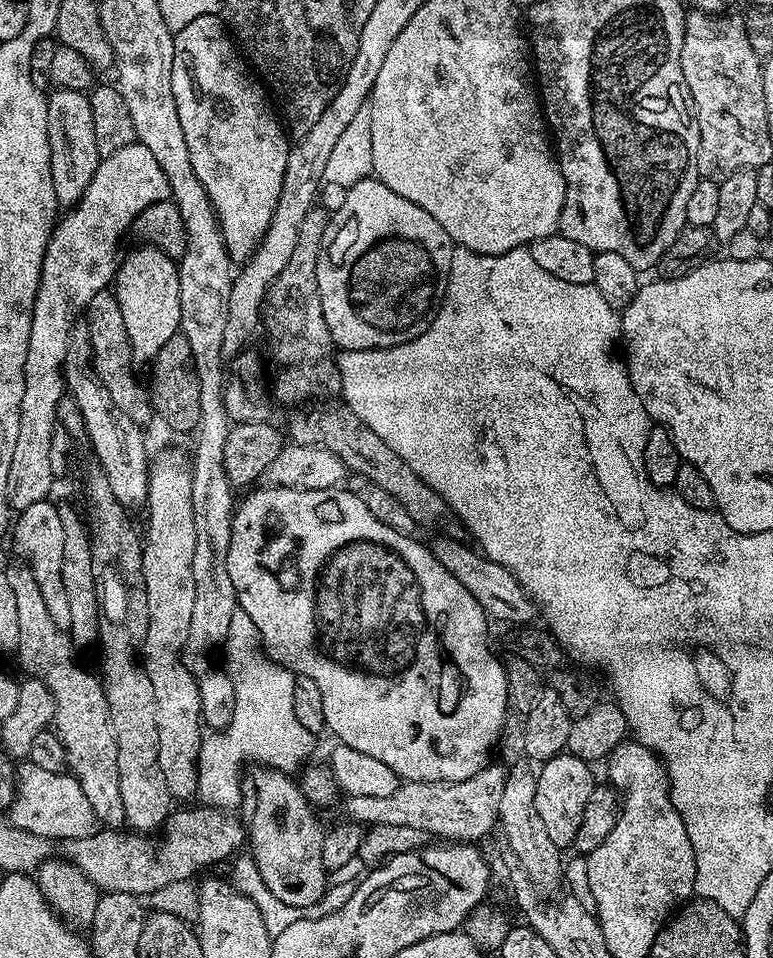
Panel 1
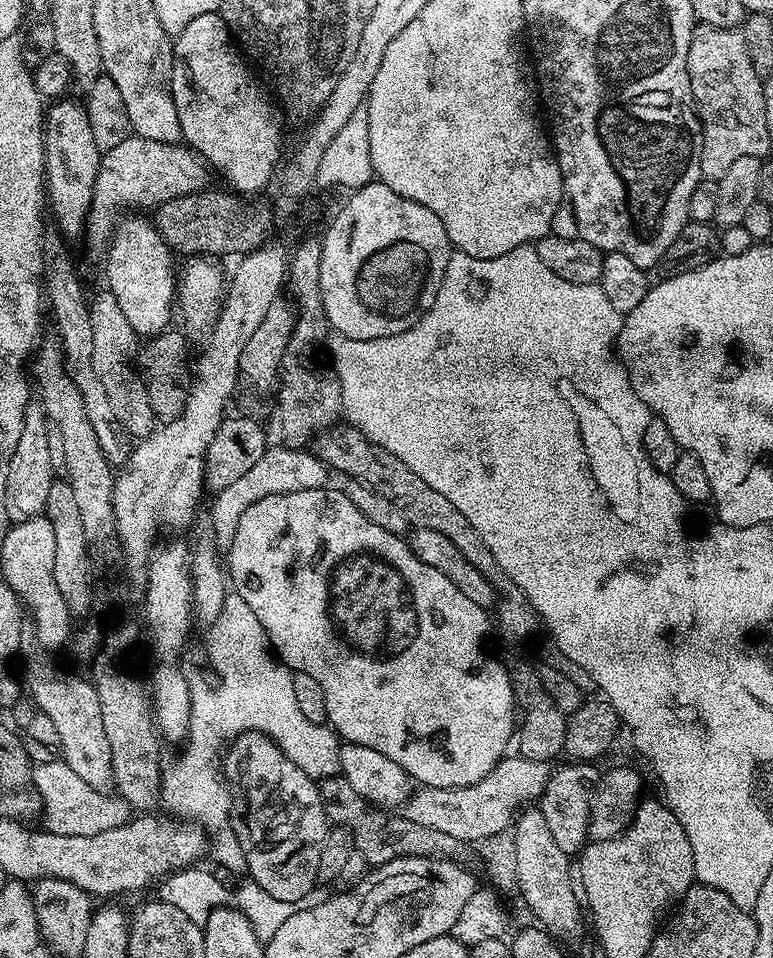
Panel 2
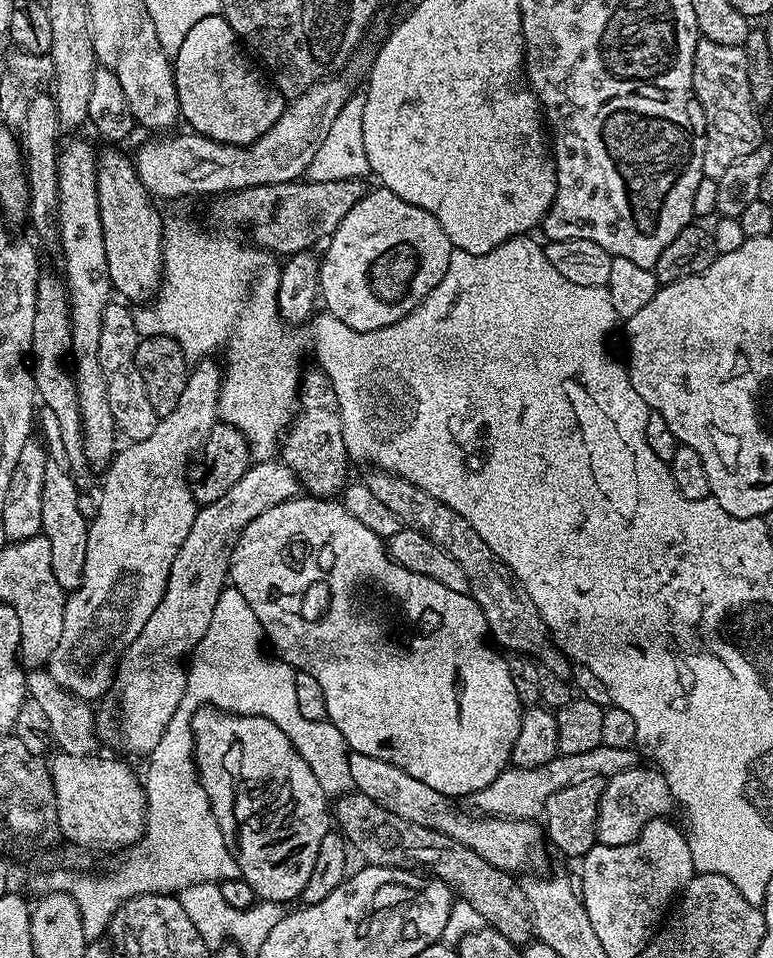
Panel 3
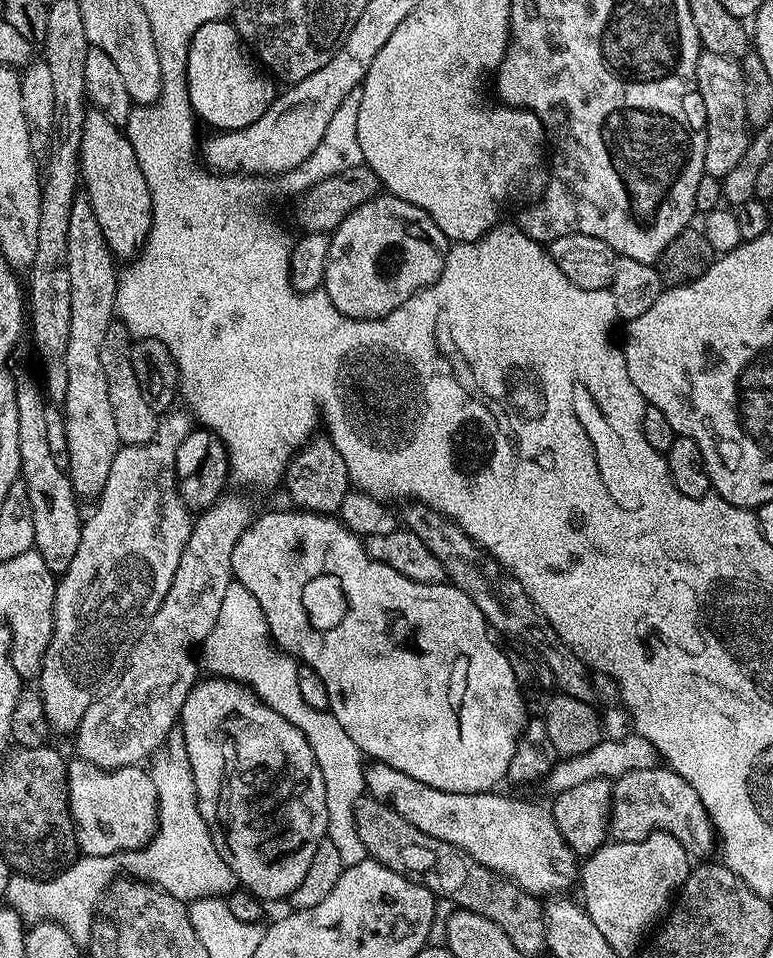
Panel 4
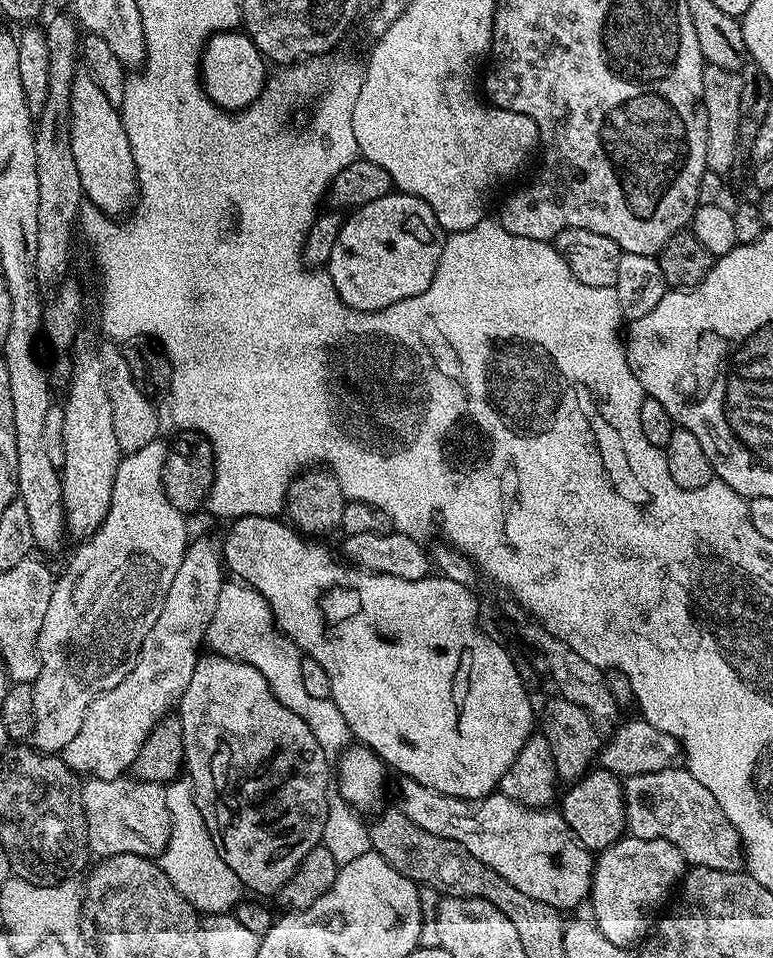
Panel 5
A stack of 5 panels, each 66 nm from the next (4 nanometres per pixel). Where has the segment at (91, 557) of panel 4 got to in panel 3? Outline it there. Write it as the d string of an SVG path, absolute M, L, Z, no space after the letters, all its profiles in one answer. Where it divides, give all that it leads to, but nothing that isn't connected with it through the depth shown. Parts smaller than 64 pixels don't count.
M204 358L188 373L186 390L178 398L178 406L170 414L159 417L150 438L125 443L113 456L104 476L104 489L100 492L100 505L96 517L91 517L86 538L86 566L82 570L82 582L67 593L62 618L62 639L50 654L46 670L67 692L89 702L113 687L116 670L124 652L142 634L146 618L154 614L158 602L162 602L168 585L168 571L174 566L174 558L194 526L198 505L192 499L188 459L203 449L210 430L218 423L220 407L220 382L222 368L215 359Z

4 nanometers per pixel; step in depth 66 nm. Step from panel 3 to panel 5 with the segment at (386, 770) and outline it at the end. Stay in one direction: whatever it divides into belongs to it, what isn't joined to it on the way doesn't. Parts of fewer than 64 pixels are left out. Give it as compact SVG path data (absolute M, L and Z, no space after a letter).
M407 778L399 782L398 809L406 818L438 838L460 843L518 890L559 910L576 908L589 899L593 853L576 839L559 811L527 808L520 801L499 794L483 796L481 800L460 800L430 790L422 782Z

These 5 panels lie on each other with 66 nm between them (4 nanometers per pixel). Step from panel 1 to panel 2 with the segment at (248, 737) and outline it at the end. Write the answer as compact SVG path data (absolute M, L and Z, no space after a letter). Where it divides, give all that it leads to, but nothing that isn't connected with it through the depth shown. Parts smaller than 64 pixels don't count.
M229 591L228 597L222 604L222 614L218 614L218 618L207 627L208 637L204 640L204 656L208 659L208 668L212 671L212 676L216 680L195 680L195 678L189 679L188 686L190 688L190 726L188 727L188 739L183 741L182 749L184 753L181 754L177 760L172 760L163 765L160 774L160 799L159 803L164 804L164 808L169 817L179 818L184 822L195 822L202 829L207 843L210 845L210 856L217 860L222 867L228 872L241 872L243 873L246 869L246 854L242 854L242 846L237 842L236 835L232 829L232 822L230 819L230 811L232 809L232 793L228 791L227 787L222 786L222 772L218 767L218 753L221 751L220 740L223 742L231 742L236 737L241 736L243 732L260 732L263 736L268 736L276 743L280 749L286 754L286 758L290 758L290 762L294 762L294 766L298 766L298 770L305 772L311 780L317 782L330 778L331 776L337 775L340 771L340 746L342 743L341 737L337 736L332 731L331 727L315 724L310 722L302 714L302 710L298 710L298 701L294 699L294 682L292 681L292 672L285 668L280 663L279 659L270 651L270 645L268 642L268 635L266 630L262 630L262 622L258 622L257 616L254 615L254 610L250 610L249 604L245 602L238 593Z

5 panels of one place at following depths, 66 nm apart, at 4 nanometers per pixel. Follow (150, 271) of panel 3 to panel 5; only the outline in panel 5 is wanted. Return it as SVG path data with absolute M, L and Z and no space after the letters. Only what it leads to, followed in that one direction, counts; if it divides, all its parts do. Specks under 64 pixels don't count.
M77 71L72 80L70 114L70 150L74 154L78 178L82 178L82 190L87 201L113 218L131 213L138 193L130 138L126 138L126 126L122 126L117 105L112 104L102 90L98 90L94 78L90 78L87 71Z

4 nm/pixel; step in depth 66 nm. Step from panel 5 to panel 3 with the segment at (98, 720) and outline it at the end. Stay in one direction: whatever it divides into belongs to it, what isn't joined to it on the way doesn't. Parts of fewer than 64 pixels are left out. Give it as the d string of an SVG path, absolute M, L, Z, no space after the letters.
M276 458L261 460L249 466L246 474L242 474L242 478L238 478L238 482L234 482L234 486L230 486L230 490L226 490L218 502L205 504L197 511L194 526L190 526L190 534L186 534L186 542L182 542L174 558L174 566L170 566L168 571L168 585L162 602L158 602L154 614L146 618L142 634L138 634L138 638L134 638L134 642L125 650L116 670L114 684L117 689L120 687L120 740L126 751L141 754L152 752L162 739L162 734L166 734L170 718L174 718L176 711L182 707L186 695L184 687L188 681L186 661L198 642L202 642L202 634L206 634L210 618L214 618L214 606L218 606L218 598L229 583L234 546L242 530L246 530L246 526L250 526L258 514L266 514L270 506L293 499L300 491L300 479L291 468Z

